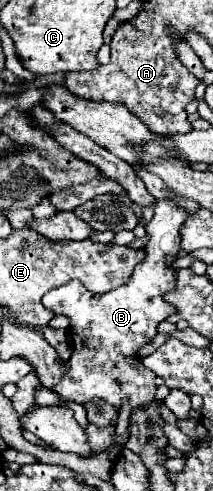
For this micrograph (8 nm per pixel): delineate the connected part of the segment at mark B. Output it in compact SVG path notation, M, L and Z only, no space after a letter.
M162 198L156 202L154 218L146 226L146 232L150 234L146 260L136 266L128 284L106 294L94 294L80 280L70 280L68 284L44 294L44 306L48 306L54 314L64 314L72 320L70 338L74 350L68 360L70 370L54 390L64 400L84 404L92 398L100 398L116 408L120 408L124 400L128 400L132 408L152 402L156 394L156 376L146 370L136 356L138 348L148 344L158 334L158 324L172 314L172 306L162 296L172 288L176 278L170 264L180 250L180 228L186 218L188 212L180 208L174 198Z

